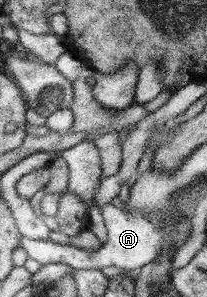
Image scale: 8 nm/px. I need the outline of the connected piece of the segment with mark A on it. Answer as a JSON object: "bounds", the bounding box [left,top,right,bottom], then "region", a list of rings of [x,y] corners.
{"bounds":[19,201,190,270],"region":[[[110,201],[100,205],[99,211],[107,229],[107,239],[101,243],[96,251],[85,251],[85,249],[72,245],[63,245],[51,242],[50,240],[33,240],[19,235],[19,248],[27,252],[28,258],[36,260],[40,265],[45,266],[49,263],[56,263],[60,266],[67,266],[70,270],[82,269],[101,269],[113,266],[115,268],[134,270],[139,269],[157,258],[159,251],[167,245],[180,247],[187,240],[190,223],[187,218],[178,222],[171,229],[158,230],[149,220],[141,214],[127,212],[122,206],[116,208]]]}

